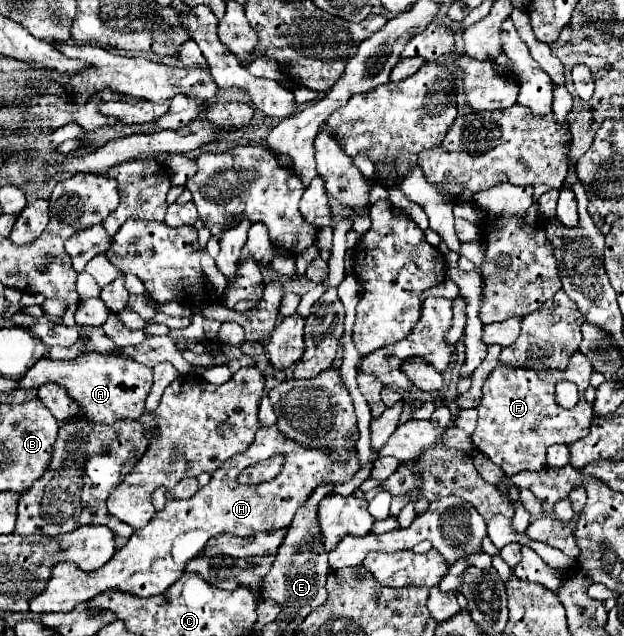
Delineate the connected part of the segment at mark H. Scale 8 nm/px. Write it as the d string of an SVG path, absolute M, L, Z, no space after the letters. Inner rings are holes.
M277 425L261 427L257 431L253 447L249 447L245 453L227 459L221 465L221 469L213 473L211 483L207 487L201 487L191 499L181 499L181 501L167 499L163 511L157 511L145 527L137 529L127 541L127 545L119 549L107 565L95 571L81 571L77 569L75 563L67 563L67 561L57 563L51 569L51 577L45 589L31 599L29 609L31 613L69 613L75 609L75 605L115 589L139 597L161 595L183 575L185 565L203 551L205 543L211 537L221 533L249 537L257 531L287 529L293 521L295 511L303 505L309 493L313 493L313 489L321 485L321 481L345 483L357 471L359 471L359 455L355 449L349 455L349 461L341 463L333 457L331 447L309 449L285 437L277 429ZM268 454L281 454L285 457L281 473L275 477L275 481L261 483L257 487L239 485L237 481L239 473L251 463L265 459Z

